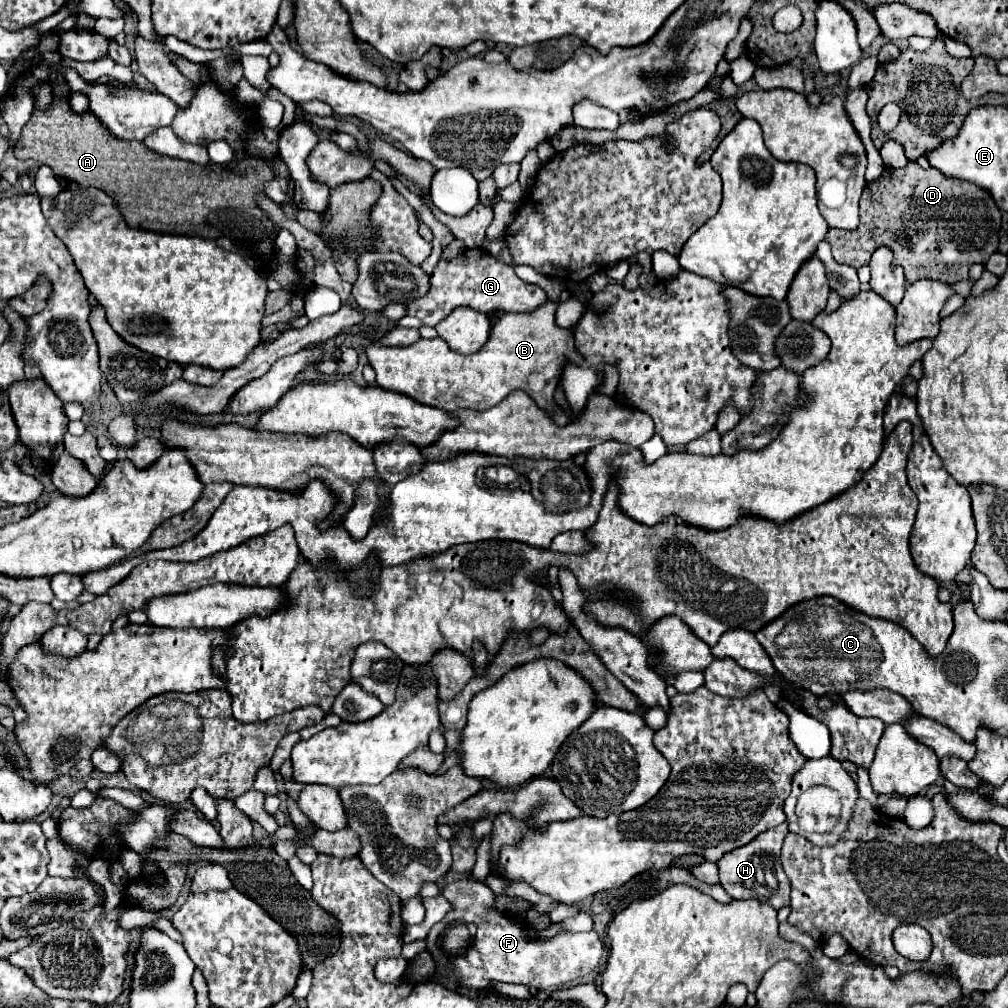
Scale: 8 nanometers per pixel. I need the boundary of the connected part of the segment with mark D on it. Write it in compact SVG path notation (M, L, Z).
M908 162L904 168L886 168L882 176L864 188L860 200L860 226L856 230L830 230L826 240L832 246L832 254L840 264L860 268L868 264L872 252L878 246L892 248L898 264L906 272L906 280L914 282L918 278L932 278L940 282L956 282L968 278L968 268L974 262L986 262L998 250L998 232L1002 224L1000 208L994 198L980 186L946 178L940 170L922 170L916 162Z

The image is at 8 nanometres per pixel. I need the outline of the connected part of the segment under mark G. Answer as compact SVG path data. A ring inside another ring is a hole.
M476 248L476 260L462 252L450 260L440 260L430 276L430 292L408 304L408 316L420 318L426 326L436 326L456 306L470 306L478 312L532 312L546 300L546 292L536 284L520 280L512 266L502 264L490 252Z

